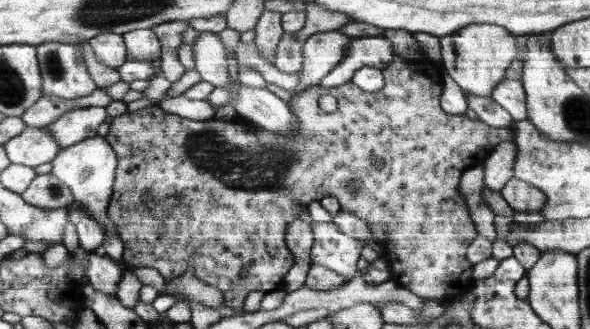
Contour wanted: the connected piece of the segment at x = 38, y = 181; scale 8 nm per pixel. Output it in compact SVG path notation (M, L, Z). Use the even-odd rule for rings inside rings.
M52 173L35 175L31 186L21 196L29 204L44 209L69 209L75 201L71 189L64 186L64 183Z

